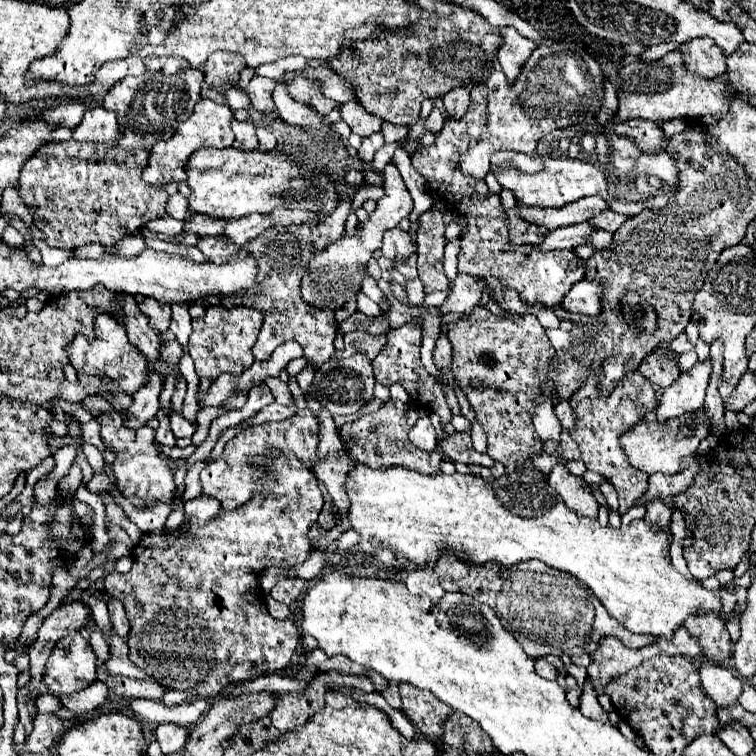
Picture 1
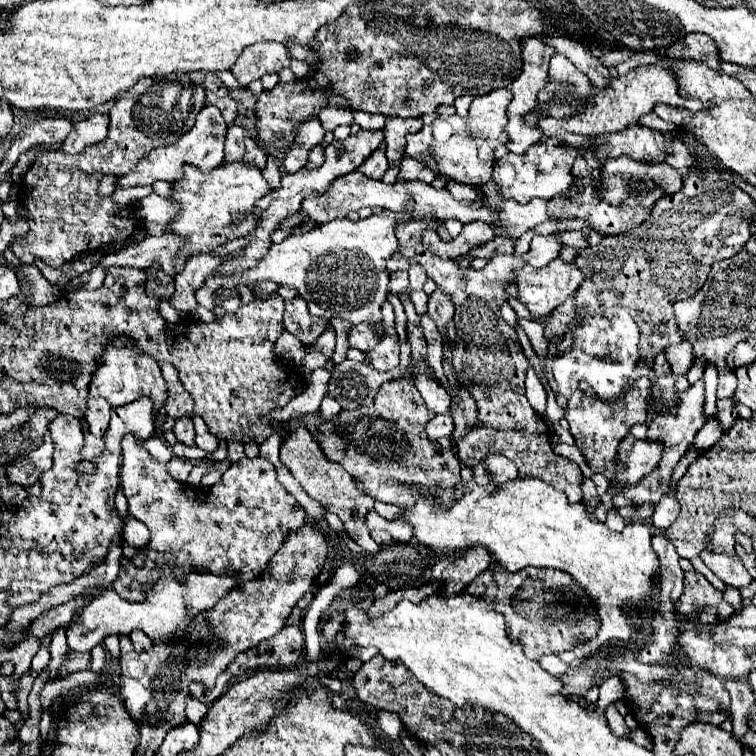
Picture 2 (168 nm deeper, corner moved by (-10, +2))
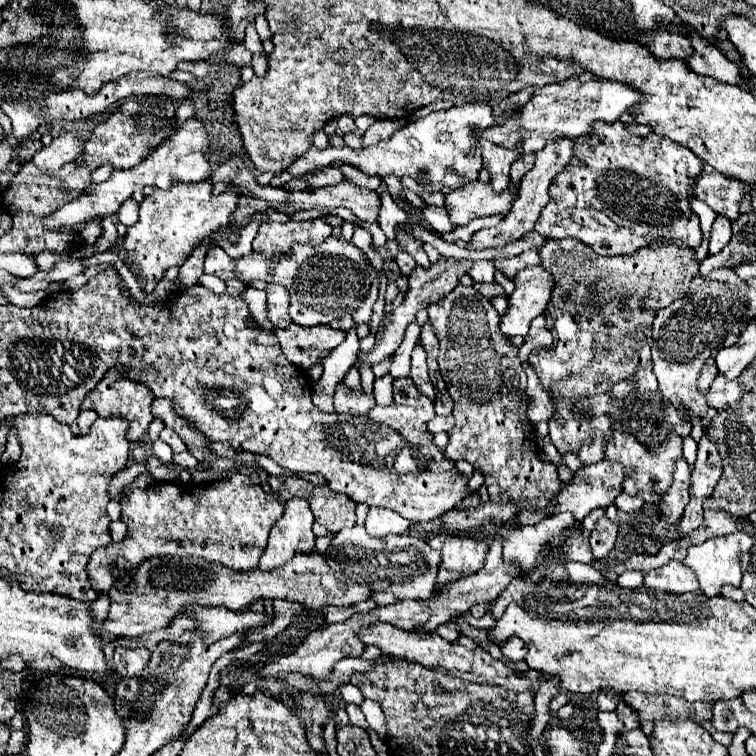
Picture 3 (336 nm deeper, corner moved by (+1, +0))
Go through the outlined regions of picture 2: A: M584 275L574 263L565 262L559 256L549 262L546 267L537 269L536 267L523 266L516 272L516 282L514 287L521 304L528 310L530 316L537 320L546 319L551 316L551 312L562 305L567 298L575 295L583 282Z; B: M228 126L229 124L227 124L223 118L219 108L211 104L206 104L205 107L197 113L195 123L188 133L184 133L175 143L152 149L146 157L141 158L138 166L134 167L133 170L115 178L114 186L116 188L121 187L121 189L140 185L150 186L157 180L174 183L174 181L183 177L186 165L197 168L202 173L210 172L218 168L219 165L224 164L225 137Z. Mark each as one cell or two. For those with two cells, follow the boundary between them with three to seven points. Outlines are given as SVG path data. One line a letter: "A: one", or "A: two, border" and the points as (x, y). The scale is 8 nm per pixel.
A: one
B: one

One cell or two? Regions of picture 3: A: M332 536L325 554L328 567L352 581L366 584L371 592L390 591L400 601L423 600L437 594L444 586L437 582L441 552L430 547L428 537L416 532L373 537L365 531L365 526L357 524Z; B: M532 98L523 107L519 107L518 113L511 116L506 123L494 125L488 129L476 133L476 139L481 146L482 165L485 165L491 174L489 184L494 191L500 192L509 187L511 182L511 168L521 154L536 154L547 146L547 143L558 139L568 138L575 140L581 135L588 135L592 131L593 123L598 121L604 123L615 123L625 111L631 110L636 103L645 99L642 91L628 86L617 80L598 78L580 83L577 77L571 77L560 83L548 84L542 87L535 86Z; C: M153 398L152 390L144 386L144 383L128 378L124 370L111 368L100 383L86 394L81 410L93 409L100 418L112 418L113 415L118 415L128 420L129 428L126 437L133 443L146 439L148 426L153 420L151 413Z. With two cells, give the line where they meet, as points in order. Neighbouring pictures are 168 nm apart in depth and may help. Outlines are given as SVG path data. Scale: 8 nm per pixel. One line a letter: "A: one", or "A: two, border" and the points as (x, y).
A: one
B: two, border (479, 140), (486, 138), (504, 147), (519, 145), (521, 153)
C: one

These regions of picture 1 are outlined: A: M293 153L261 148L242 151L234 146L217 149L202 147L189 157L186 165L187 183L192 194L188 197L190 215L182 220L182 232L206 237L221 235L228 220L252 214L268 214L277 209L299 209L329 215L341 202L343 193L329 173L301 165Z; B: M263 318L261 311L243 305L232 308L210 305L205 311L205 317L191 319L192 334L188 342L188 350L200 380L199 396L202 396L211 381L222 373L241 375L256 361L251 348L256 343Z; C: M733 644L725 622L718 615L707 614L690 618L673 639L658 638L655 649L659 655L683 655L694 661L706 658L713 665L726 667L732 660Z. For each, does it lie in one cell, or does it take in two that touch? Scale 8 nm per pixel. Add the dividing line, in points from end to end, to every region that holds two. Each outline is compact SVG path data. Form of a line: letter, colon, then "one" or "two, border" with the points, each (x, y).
A: two, border (190, 213), (208, 214), (227, 220)
B: one
C: two, border (683, 628), (699, 643), (704, 657)

